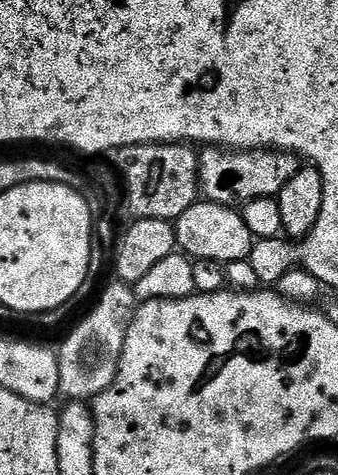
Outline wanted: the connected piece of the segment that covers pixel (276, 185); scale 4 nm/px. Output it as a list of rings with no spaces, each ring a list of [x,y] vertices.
[[[204,147],[199,150],[199,196],[216,205],[242,207],[248,201],[263,197],[276,198],[302,168],[301,158],[294,153],[265,151],[256,147],[251,151],[229,151],[224,147]]]

